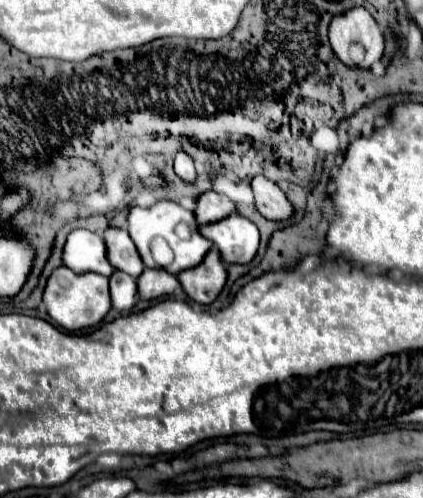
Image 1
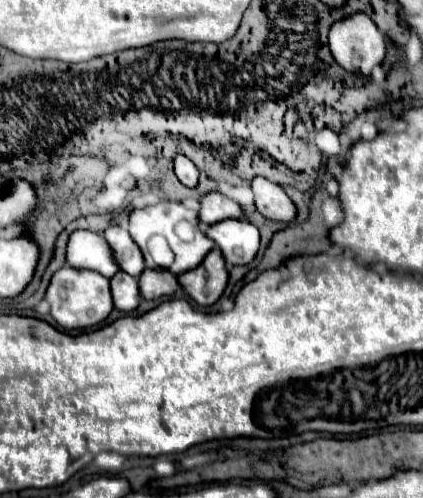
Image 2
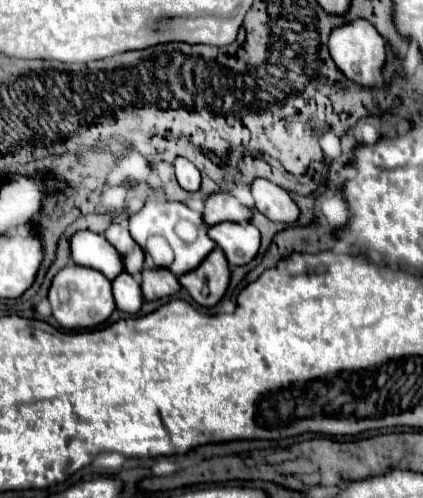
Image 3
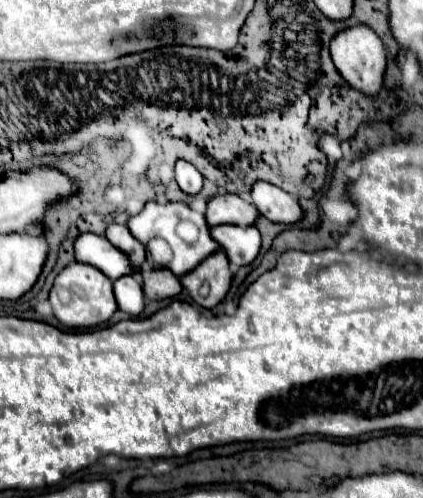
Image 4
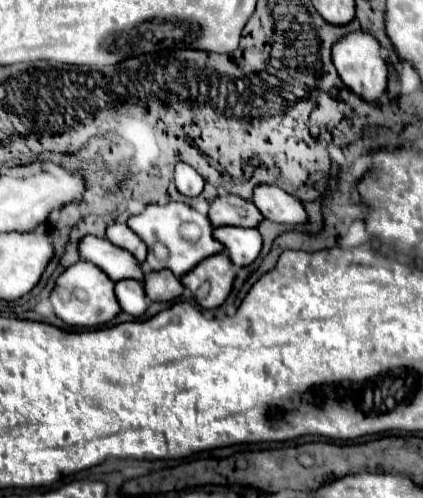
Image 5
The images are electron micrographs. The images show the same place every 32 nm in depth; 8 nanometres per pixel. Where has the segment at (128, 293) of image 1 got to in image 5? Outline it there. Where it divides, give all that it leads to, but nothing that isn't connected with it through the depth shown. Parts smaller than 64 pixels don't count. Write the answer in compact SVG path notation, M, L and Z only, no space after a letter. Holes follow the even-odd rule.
M118 280L116 282L116 298L120 308L130 316L142 316L148 308L148 298L144 294L144 286L138 280Z

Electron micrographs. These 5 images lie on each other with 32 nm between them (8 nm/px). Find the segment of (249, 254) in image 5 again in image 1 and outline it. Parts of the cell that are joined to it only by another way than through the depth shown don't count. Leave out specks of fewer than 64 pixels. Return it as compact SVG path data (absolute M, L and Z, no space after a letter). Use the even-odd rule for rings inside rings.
M238 212L216 224L200 226L198 232L220 250L226 264L248 264L256 256L260 242L256 224Z

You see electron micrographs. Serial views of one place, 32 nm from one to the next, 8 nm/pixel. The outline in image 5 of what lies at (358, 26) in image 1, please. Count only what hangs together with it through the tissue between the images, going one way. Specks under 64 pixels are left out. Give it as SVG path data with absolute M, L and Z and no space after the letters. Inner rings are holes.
M356 30L336 40L336 44L332 46L332 62L340 72L344 84L364 100L376 102L386 90L386 62L380 56L380 42L370 32Z

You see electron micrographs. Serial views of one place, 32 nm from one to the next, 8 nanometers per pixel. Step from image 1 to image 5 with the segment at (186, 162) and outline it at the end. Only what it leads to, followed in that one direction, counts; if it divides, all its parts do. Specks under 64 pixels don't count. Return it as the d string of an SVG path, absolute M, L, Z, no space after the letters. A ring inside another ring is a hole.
M186 162L176 164L176 188L184 196L198 196L204 188L204 178Z

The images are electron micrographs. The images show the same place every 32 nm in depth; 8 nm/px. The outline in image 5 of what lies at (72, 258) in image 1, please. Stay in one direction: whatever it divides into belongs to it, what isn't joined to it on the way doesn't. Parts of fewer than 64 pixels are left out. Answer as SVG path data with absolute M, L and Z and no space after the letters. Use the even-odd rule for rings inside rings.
M92 234L84 236L78 242L78 254L80 254L80 260L88 260L96 264L114 282L124 278L142 280L142 274L144 274L142 264L136 262L130 252L124 252L122 248L108 242L106 238L96 238Z

